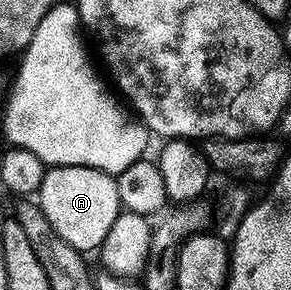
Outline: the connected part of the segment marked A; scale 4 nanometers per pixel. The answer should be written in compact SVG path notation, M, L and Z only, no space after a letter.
M85 165L51 166L45 170L38 205L56 234L81 253L97 250L122 212L115 178Z

